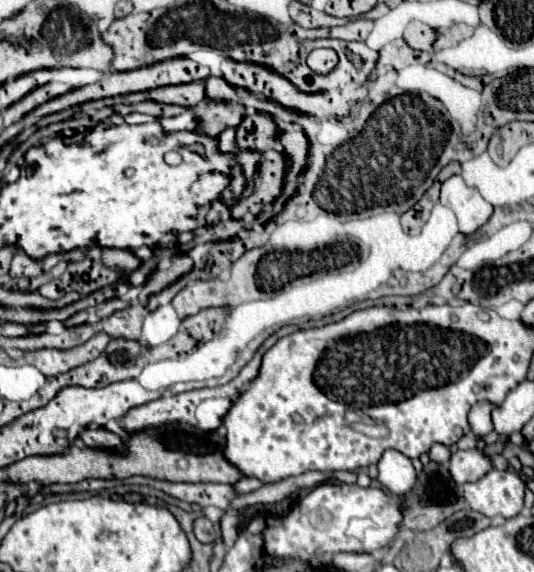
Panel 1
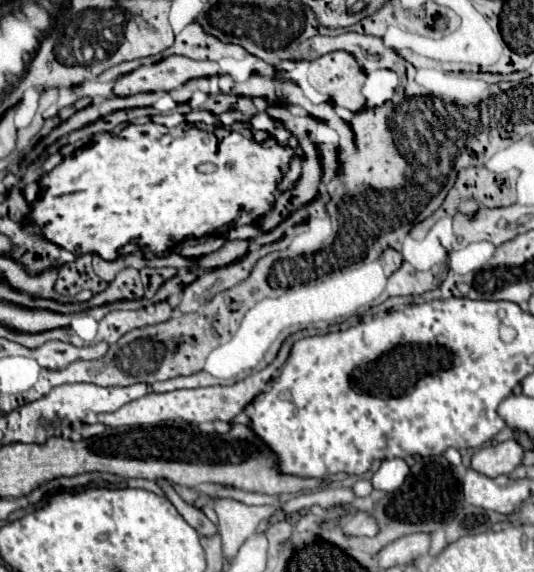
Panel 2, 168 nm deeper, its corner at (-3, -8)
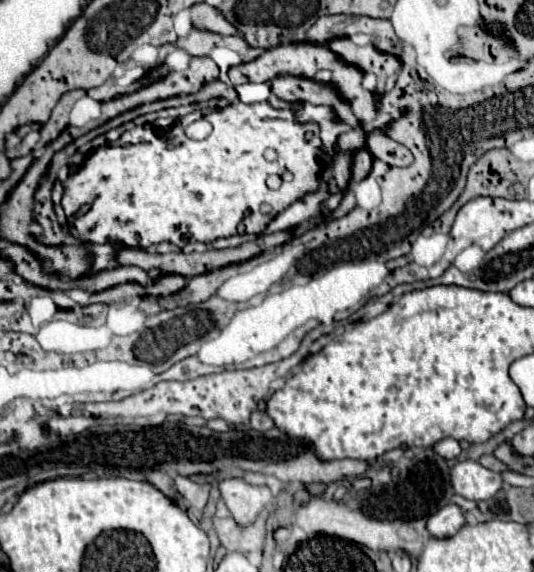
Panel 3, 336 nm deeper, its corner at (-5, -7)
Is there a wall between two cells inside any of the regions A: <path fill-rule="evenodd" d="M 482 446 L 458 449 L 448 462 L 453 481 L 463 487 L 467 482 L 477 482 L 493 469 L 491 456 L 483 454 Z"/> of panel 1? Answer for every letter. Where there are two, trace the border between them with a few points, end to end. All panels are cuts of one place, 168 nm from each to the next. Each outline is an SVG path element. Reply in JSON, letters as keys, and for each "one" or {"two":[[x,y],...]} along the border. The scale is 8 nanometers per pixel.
{"A":"one"}

